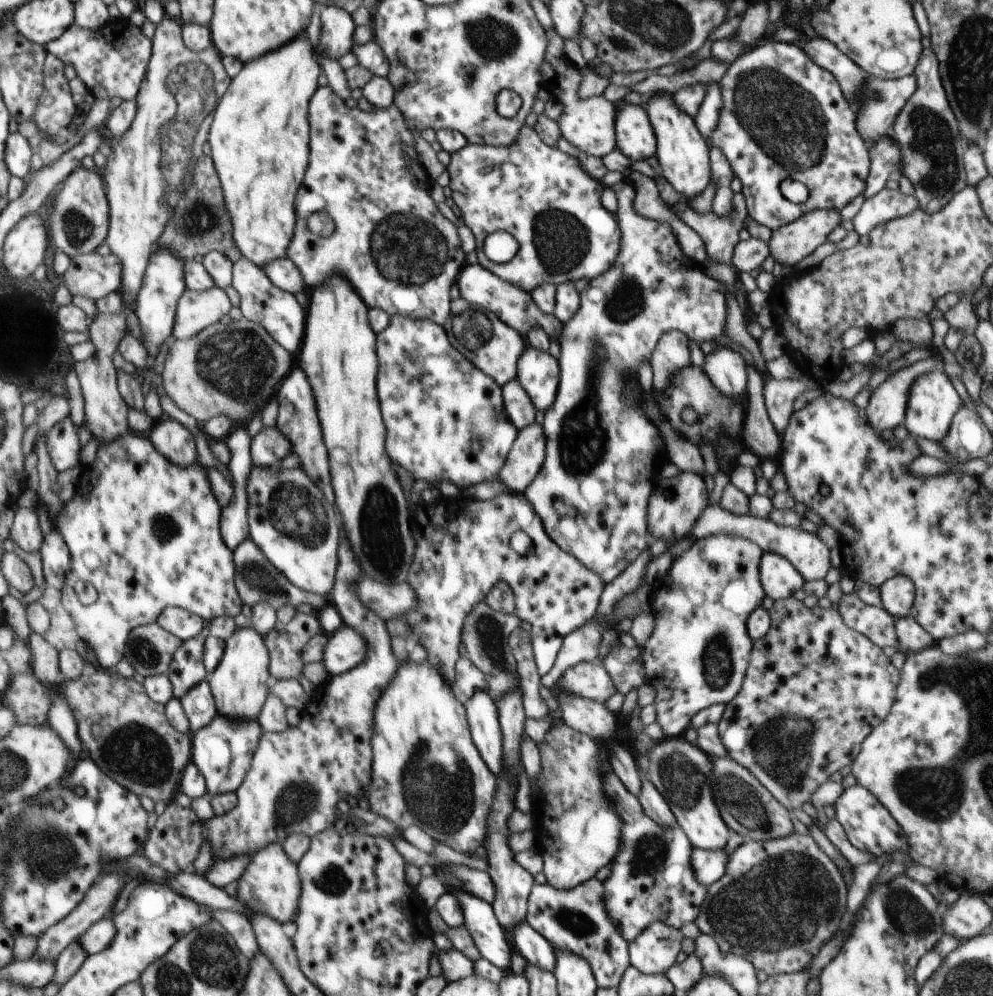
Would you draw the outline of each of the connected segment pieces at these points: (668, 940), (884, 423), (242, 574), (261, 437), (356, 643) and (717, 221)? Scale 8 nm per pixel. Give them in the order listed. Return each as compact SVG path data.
M654 922L630 942L630 964L647 975L665 975L677 963L682 940L684 935L680 929Z
M940 356L919 360L889 374L878 388L872 390L870 403L865 410L868 424L874 428L874 432L881 435L886 430L894 430L896 426L904 424L912 384L918 380L918 376L932 372L936 364L942 362Z
M249 535L236 550L233 550L234 564L236 565L235 582L238 586L238 592L240 592L240 598L244 604L254 606L254 604L270 604L274 610L279 610L284 606L291 606L297 608L300 604L306 603L313 606L316 613L320 611L320 608L328 602L326 595L316 594L315 592L306 592L306 590L300 590L296 588L294 584L290 584L286 580L286 576L280 574L280 571L276 570L270 562L268 562L266 556L264 556L262 550L254 544L254 540Z
M265 428L252 438L253 466L277 467L286 454L290 454L290 442L278 432L278 428Z
M340 628L330 634L328 644L324 646L324 658L321 662L331 678L358 666L364 660L364 654L366 644L362 636L352 628Z
M733 193L731 202L732 212L728 216L720 216L714 212L698 214L686 201L672 206L677 217L700 235L706 246L708 259L718 264L731 264L733 249L741 241L738 234L745 228L748 216L742 193Z

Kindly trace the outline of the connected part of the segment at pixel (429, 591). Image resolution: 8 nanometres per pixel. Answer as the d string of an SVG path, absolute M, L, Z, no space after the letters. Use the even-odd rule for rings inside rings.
M440 491L440 500L428 504L419 499L413 522L414 558L410 564L407 581L416 592L416 606L406 616L388 620L388 632L396 636L412 636L416 644L420 644L427 652L427 661L442 674L442 678L454 686L456 680L456 663L460 658L459 648L462 643L462 628L466 616L472 608L485 600L492 587L500 582L506 582L515 596L515 615L528 622L534 660L538 672L543 677L549 674L554 661L562 648L562 642L573 630L584 626L598 612L600 596L606 588L602 576L586 568L569 552L562 550L547 534L542 520L532 508L523 494L502 493L492 500L472 500L463 491L457 496L447 498ZM514 532L526 532L535 545L534 554L522 556L512 548L510 540Z

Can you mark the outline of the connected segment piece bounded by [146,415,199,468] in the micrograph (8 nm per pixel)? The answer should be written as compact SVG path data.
M165 415L162 420L155 422L153 429L150 429L146 435L158 448L158 452L161 452L162 456L172 464L180 468L199 464L194 436L173 418Z

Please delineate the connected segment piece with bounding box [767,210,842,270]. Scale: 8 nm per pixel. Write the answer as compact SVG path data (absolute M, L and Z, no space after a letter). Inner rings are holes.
M812 210L798 220L771 231L767 242L771 257L787 270L800 264L818 246L828 240L828 234L841 224L839 211Z

